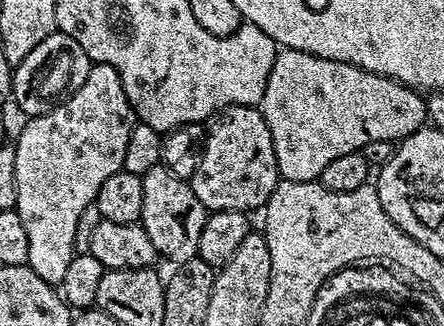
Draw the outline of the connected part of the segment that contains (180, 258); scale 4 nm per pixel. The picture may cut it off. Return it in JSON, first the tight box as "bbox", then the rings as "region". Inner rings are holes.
{"bbox":[139,163,207,265],"region":[[[162,163],[151,166],[151,170],[147,170],[147,174],[141,177],[141,181],[143,182],[143,214],[139,223],[147,230],[151,242],[155,242],[158,257],[165,259],[166,256],[167,259],[173,260],[174,265],[194,259],[199,250],[199,234],[203,234],[207,210],[203,206],[203,202],[199,202],[199,198],[195,198],[192,183],[179,179],[170,168],[166,168]]]}

